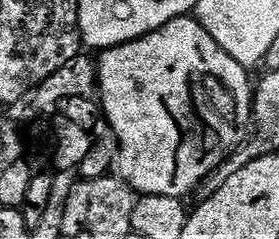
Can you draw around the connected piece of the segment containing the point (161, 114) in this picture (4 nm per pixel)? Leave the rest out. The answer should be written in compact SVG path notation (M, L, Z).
M182 17L173 19L167 25L155 29L142 39L132 39L129 43L124 43L118 47L110 47L102 50L97 64L97 78L99 80L99 106L104 118L109 119L109 127L112 138L115 140L115 171L116 174L141 195L162 195L163 197L175 197L181 199L189 195L213 170L216 169L223 160L234 154L242 146L241 138L245 135L245 130L251 127L251 120L254 118L253 101L255 98L255 87L249 84L250 72L239 61L232 59L229 54L221 48L203 29L203 25L198 23L196 18Z

